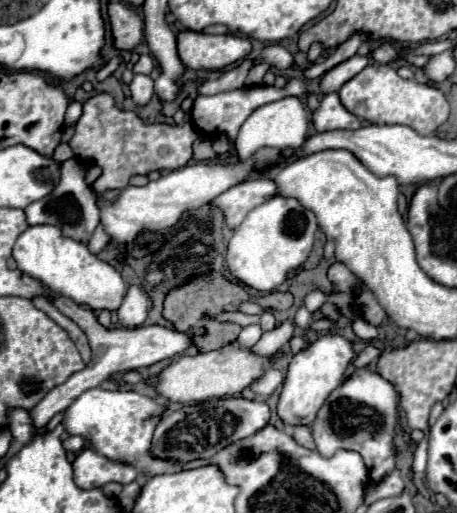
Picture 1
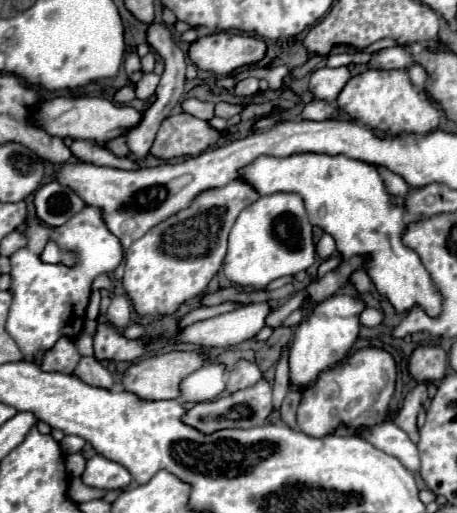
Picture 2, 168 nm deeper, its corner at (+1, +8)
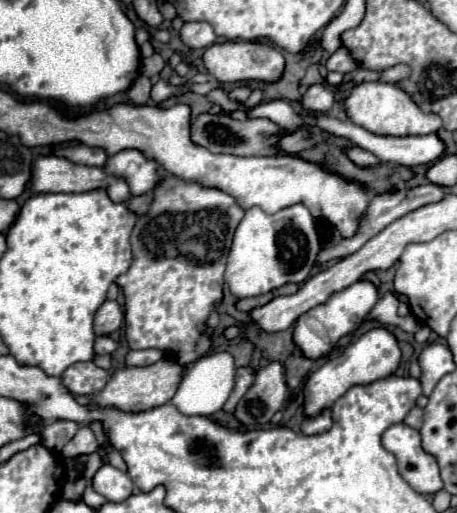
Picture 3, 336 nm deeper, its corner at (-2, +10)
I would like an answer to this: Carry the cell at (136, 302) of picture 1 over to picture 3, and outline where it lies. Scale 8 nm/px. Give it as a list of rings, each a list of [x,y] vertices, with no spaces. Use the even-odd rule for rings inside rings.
[[[106,300],[94,316],[94,332],[96,332],[96,336],[108,336],[108,334],[116,332],[122,326],[122,322],[124,322],[124,314],[122,314],[118,302]]]

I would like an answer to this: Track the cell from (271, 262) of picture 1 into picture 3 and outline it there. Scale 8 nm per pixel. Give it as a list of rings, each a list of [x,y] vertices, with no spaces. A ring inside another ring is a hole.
[[[304,204],[282,208],[276,214],[266,214],[254,206],[246,210],[242,222],[236,228],[224,280],[236,298],[260,296],[288,282],[300,284],[310,276],[320,246],[322,242],[314,216]]]

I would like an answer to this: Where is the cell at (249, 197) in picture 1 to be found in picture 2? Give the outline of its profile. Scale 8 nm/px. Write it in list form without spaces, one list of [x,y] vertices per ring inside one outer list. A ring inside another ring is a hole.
[[[233,180],[223,188],[213,188],[195,198],[195,202],[153,226],[143,238],[131,244],[125,260],[123,288],[141,316],[175,314],[177,308],[207,290],[207,284],[221,268],[227,250],[227,236],[239,212],[259,198],[255,186],[247,180]]]

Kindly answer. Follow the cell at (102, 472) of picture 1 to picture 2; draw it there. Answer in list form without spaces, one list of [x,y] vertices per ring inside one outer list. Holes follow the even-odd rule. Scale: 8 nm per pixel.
[[[95,454],[93,458],[87,460],[81,480],[93,488],[115,490],[115,488],[127,488],[131,484],[131,474],[125,466],[107,460],[101,454]]]

